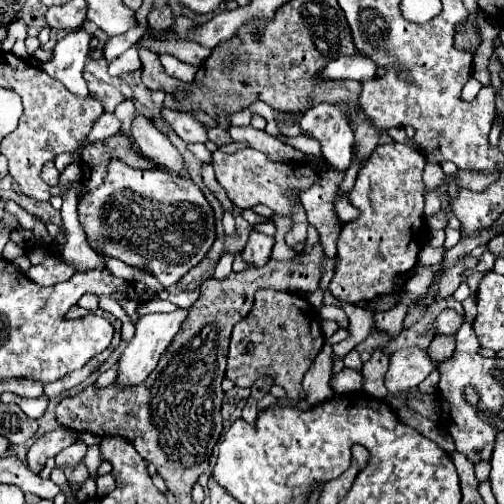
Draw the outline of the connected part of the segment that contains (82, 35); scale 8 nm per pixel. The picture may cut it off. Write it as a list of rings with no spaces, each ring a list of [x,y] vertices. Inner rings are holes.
[[[84,29],[78,31],[70,31],[64,39],[60,39],[54,49],[52,49],[52,57],[48,61],[42,63],[42,69],[58,79],[60,83],[64,83],[64,87],[68,91],[72,91],[74,95],[90,95],[86,81],[82,77],[84,65],[86,65],[86,53],[90,49],[90,39],[92,35]]]

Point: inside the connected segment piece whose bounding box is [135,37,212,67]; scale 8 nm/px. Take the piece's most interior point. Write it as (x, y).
(187, 51)

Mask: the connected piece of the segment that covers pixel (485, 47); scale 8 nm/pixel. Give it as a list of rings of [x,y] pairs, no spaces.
[[[484,39],[476,53],[474,53],[474,71],[472,77],[476,77],[482,85],[490,85],[490,75],[488,75],[488,59],[490,59],[492,49],[492,39]]]

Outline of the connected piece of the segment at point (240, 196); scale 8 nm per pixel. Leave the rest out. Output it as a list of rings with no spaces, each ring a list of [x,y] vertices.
[[[250,147],[240,149],[232,155],[222,153],[218,149],[218,151],[212,153],[212,165],[214,165],[214,171],[216,171],[216,177],[218,177],[220,185],[226,187],[228,197],[234,205],[238,205],[242,209],[250,209],[258,203],[264,203],[272,211],[282,213],[282,215],[290,213],[290,201],[286,199],[288,189],[302,191],[318,179],[318,173],[304,163],[274,163],[264,153],[260,153],[256,149],[250,149]]]

